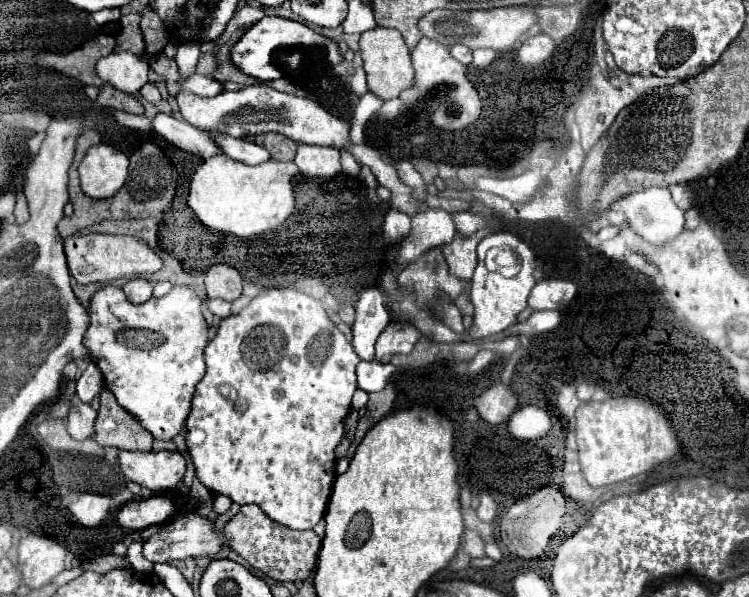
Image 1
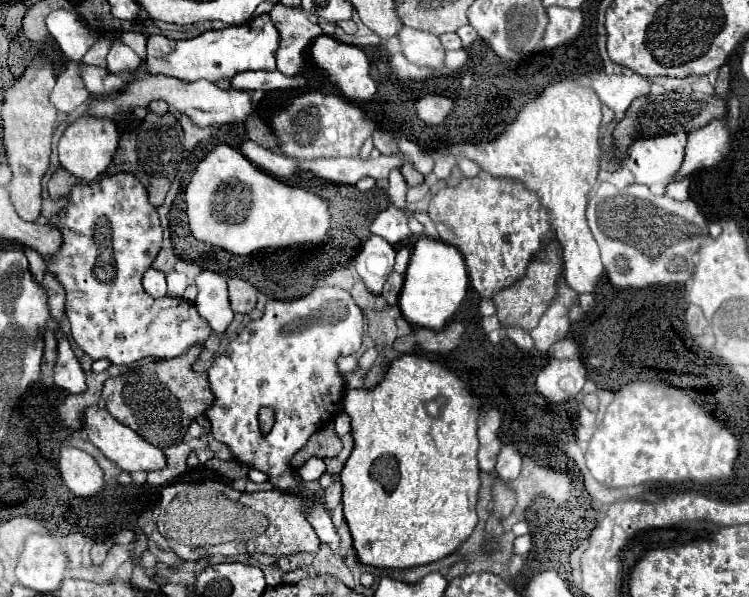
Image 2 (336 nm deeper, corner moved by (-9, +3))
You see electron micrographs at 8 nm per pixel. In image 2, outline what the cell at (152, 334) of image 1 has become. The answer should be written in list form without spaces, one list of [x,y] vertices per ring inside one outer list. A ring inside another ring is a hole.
[[[122,172],[122,174],[112,174],[112,176],[104,176],[100,182],[96,184],[76,184],[72,186],[70,190],[70,196],[68,196],[68,206],[58,212],[52,220],[50,220],[50,226],[58,228],[62,232],[62,246],[60,250],[56,250],[56,254],[52,254],[46,262],[50,274],[56,276],[56,280],[64,286],[66,290],[66,316],[70,320],[70,328],[72,328],[72,338],[76,340],[76,344],[80,346],[80,350],[84,354],[88,354],[90,358],[98,360],[98,358],[110,358],[112,364],[118,364],[118,366],[124,366],[124,364],[132,364],[144,356],[152,356],[152,358],[174,358],[174,356],[180,356],[184,354],[190,346],[194,344],[204,344],[210,336],[210,326],[204,324],[204,320],[198,316],[196,312],[196,306],[184,298],[170,298],[170,296],[164,296],[164,298],[152,298],[144,292],[142,288],[142,274],[146,272],[148,268],[152,266],[153,261],[156,258],[156,250],[162,248],[162,226],[160,226],[160,220],[158,220],[158,212],[156,208],[148,202],[148,192],[144,188],[144,184],[140,184],[140,180],[136,180],[136,176],[132,176],[130,172]]]

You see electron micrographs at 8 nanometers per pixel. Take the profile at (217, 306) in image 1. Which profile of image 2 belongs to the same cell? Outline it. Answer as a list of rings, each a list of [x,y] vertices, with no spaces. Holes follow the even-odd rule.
[[[202,270],[196,276],[196,288],[198,288],[198,296],[194,300],[196,310],[210,324],[212,332],[224,334],[234,318],[234,312],[228,302],[226,278],[212,270]]]

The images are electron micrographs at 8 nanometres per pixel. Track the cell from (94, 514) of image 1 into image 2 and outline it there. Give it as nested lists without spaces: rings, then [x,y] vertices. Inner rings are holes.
[[[70,444],[60,446],[58,470],[64,484],[82,498],[94,496],[104,486],[104,474],[98,462],[84,450],[78,450]]]

